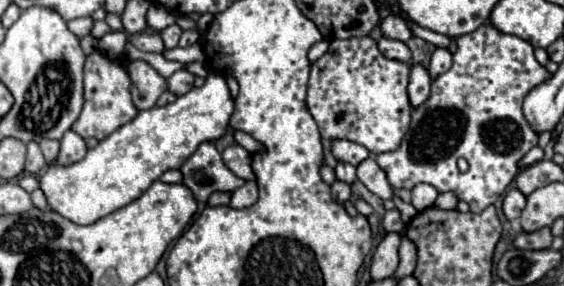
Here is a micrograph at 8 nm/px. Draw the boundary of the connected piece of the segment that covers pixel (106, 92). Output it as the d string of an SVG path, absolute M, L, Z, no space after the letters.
M100 50L88 54L84 64L84 108L78 120L72 124L72 130L82 138L102 140L128 124L138 114L136 106L132 104L130 86L132 80L128 74L128 60L108 60Z

